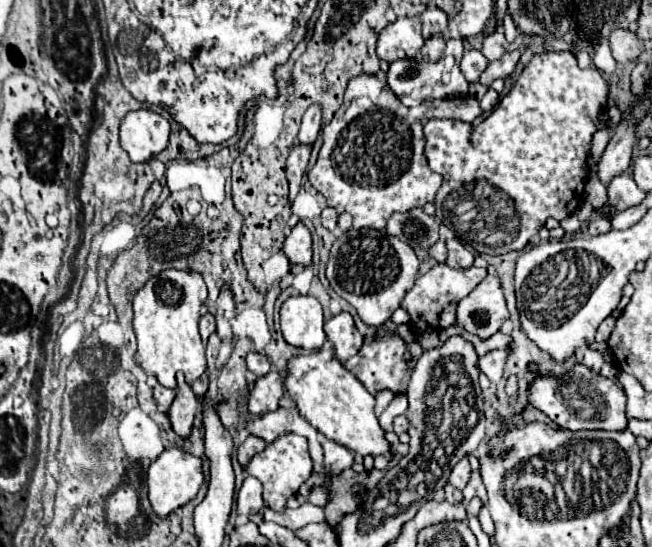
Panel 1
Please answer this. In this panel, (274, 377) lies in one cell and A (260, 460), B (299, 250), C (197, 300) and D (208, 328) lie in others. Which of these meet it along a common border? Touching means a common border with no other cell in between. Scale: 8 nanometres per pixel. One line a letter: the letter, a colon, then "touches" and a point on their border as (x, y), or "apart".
A: apart
B: apart
C: apart
D: apart

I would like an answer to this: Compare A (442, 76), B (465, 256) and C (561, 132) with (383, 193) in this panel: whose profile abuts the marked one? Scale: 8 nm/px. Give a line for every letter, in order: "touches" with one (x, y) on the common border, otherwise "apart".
A: touches (418, 104)
B: apart
C: touches (424, 148)

